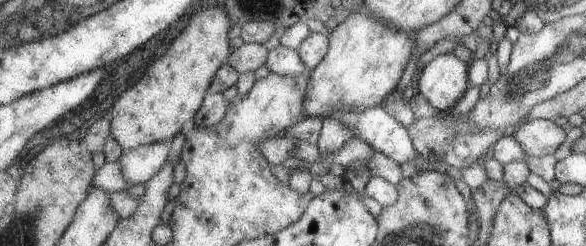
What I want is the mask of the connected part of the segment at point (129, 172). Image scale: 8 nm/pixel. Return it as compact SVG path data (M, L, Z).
M159 141L124 151L120 157L124 177L133 185L149 182L170 160L172 141Z

